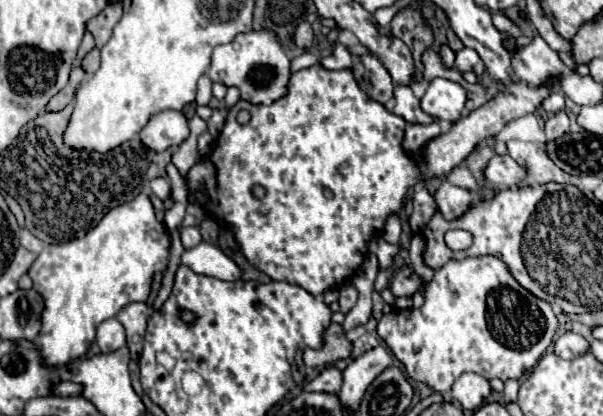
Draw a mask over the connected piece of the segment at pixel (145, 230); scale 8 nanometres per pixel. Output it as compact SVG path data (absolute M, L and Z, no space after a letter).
M139 194L135 200L121 204L105 214L105 218L89 230L83 238L45 246L29 268L33 280L33 290L43 296L43 314L41 314L41 332L35 340L39 356L49 368L63 368L65 364L85 358L91 344L95 342L97 324L117 316L117 312L131 304L133 300L147 300L151 294L153 274L167 270L169 258L169 236L167 228L155 220L153 206L145 194Z

